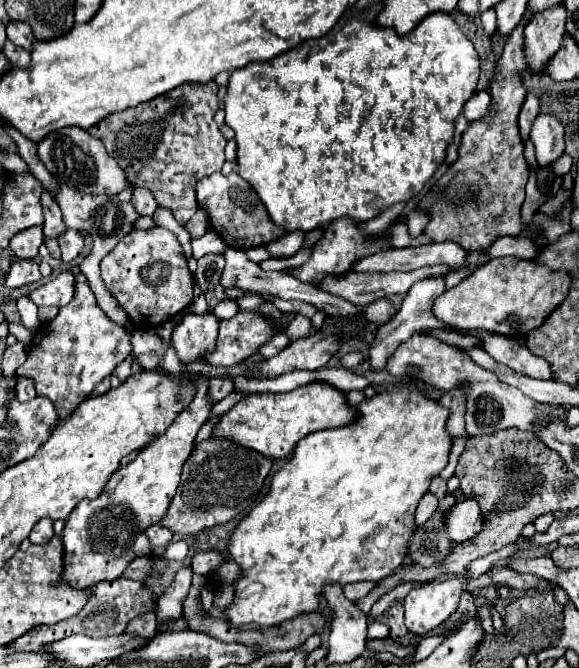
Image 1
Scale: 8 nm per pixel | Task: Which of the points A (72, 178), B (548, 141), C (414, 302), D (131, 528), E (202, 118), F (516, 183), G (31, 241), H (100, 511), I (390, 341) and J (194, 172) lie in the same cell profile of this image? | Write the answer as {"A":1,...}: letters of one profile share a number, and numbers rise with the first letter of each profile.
{"A":1,"B":2,"C":3,"D":4,"E":5,"F":6,"G":7,"H":4,"I":3,"J":5}

